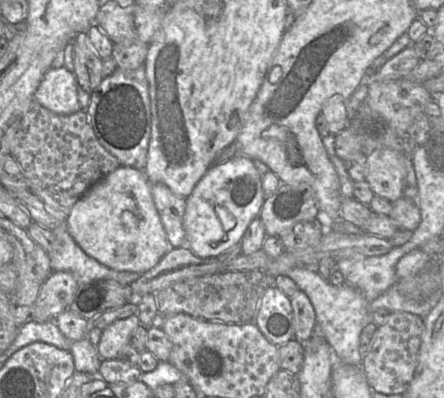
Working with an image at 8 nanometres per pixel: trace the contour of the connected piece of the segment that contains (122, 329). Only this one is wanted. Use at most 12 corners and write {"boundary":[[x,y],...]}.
{"boundary":[[139,317],[117,320],[103,329],[101,359],[115,359],[130,344]]}

